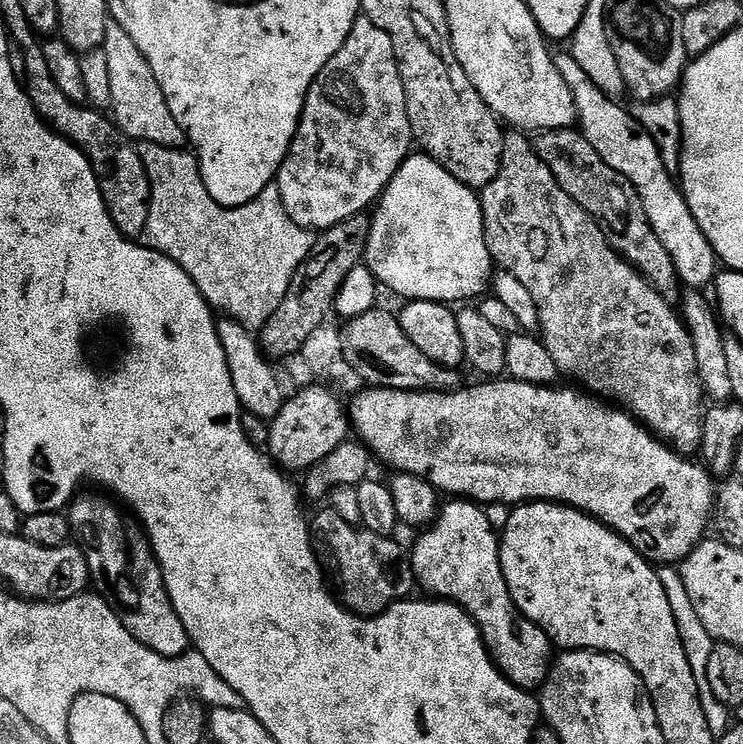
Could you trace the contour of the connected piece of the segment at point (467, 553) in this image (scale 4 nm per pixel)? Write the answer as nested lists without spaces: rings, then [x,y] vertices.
[[[484,509],[482,524],[474,526],[474,536],[462,536],[462,556],[460,556],[460,570],[454,566],[454,574],[440,574],[448,576],[450,582],[442,582],[436,590],[428,584],[418,584],[419,589],[431,597],[451,601],[459,604],[471,615],[477,623],[482,638],[489,650],[489,655],[497,663],[497,667],[517,688],[526,692],[538,690],[547,680],[552,664],[554,646],[543,628],[537,627],[532,621],[523,621],[519,630],[518,609],[512,600],[504,571],[501,568],[500,539],[494,532],[494,522],[491,515]]]

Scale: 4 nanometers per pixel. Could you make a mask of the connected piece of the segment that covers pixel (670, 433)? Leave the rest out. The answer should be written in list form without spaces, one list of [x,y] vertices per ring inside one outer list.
[[[512,130],[504,137],[504,162],[499,174],[482,190],[482,203],[484,206],[484,234],[488,238],[488,249],[492,251],[492,259],[501,269],[507,270],[530,290],[534,298],[536,308],[540,312],[540,328],[542,329],[542,341],[548,347],[550,354],[553,355],[554,362],[557,363],[559,371],[566,377],[573,376],[576,380],[581,380],[585,384],[583,387],[589,393],[595,394],[600,398],[607,398],[617,405],[623,406],[641,425],[647,426],[657,437],[665,441],[685,440],[688,444],[699,445],[702,440],[702,409],[696,403],[700,396],[696,393],[698,390],[698,377],[696,366],[695,346],[692,335],[688,331],[685,321],[678,315],[677,309],[668,305],[669,301],[661,296],[615,248],[612,247],[603,227],[597,221],[592,219],[591,214],[562,186],[558,186],[554,174],[540,160],[536,153],[533,141],[527,140],[525,133],[520,130]]]

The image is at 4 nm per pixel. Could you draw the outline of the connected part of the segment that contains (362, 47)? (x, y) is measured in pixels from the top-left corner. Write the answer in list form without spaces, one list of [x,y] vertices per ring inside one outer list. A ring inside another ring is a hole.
[[[361,14],[356,17],[354,26],[350,30],[346,42],[338,50],[338,54],[334,54],[334,58],[330,58],[330,62],[326,62],[326,66],[318,74],[318,78],[312,83],[312,89],[304,99],[304,109],[300,115],[300,124],[296,127],[296,136],[288,148],[288,156],[284,159],[284,165],[280,168],[278,177],[283,183],[284,197],[288,202],[290,218],[299,228],[305,230],[313,230],[312,228],[327,230],[356,218],[363,208],[370,207],[369,209],[371,209],[384,195],[384,189],[394,178],[396,169],[408,159],[413,151],[412,144],[414,148],[412,123],[408,117],[408,93],[404,90],[404,79],[400,77],[400,61],[396,59],[392,36],[386,30],[380,29],[371,15]]]

